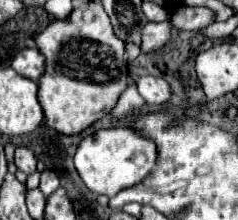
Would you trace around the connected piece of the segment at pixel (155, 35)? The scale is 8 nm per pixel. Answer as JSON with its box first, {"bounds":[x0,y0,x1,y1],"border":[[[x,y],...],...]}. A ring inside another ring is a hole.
{"bounds":[141,21,171,53],"border":[[[149,21],[143,27],[143,37],[141,37],[143,53],[151,53],[151,51],[161,49],[163,45],[167,45],[169,39],[171,39],[169,31],[171,31],[171,23],[169,21],[161,21],[161,23]]]}

